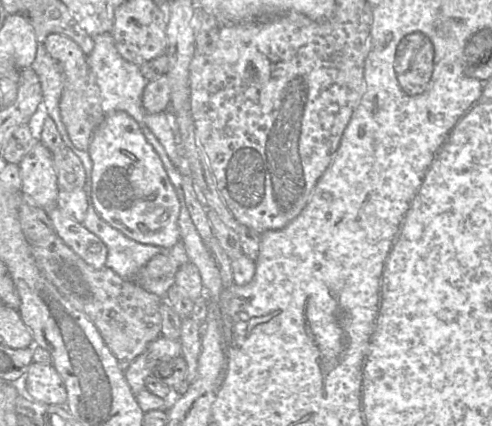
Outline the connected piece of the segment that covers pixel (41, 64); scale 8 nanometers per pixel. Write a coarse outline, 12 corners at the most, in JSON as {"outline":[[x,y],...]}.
{"outline":[[38,44],[31,70],[64,143],[72,148],[60,115],[63,75]]}

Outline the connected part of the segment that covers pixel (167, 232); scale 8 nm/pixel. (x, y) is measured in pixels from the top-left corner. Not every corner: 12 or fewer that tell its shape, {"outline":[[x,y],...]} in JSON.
{"outline":[[124,111],[87,152],[90,205],[142,244],[180,242],[181,200]]}

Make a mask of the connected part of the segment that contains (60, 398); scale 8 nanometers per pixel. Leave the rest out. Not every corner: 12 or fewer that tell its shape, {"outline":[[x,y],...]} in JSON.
{"outline":[[31,363],[19,386],[34,401],[59,405],[65,384],[52,364]]}

